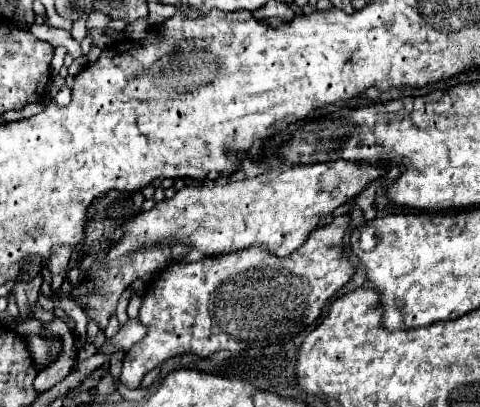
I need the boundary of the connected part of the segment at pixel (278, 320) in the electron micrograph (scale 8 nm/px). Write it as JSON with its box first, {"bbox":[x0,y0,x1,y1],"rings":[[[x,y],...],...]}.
{"bbox":[119,215,355,389],"rings":[[[349,215],[335,217],[331,225],[313,231],[307,243],[287,257],[275,257],[273,253],[267,253],[267,249],[259,249],[259,245],[251,245],[251,249],[239,249],[239,253],[229,253],[227,257],[205,257],[203,261],[193,263],[177,261],[169,265],[149,285],[143,297],[139,309],[139,321],[149,327],[149,333],[145,339],[135,343],[125,353],[119,381],[129,389],[139,389],[143,377],[171,357],[185,355],[185,353],[207,357],[221,349],[241,351],[249,347],[265,347],[283,341],[289,335],[293,337],[301,333],[321,315],[329,297],[335,295],[355,273],[355,267],[343,257],[343,249],[341,249],[343,235],[349,223],[351,223]]]}

